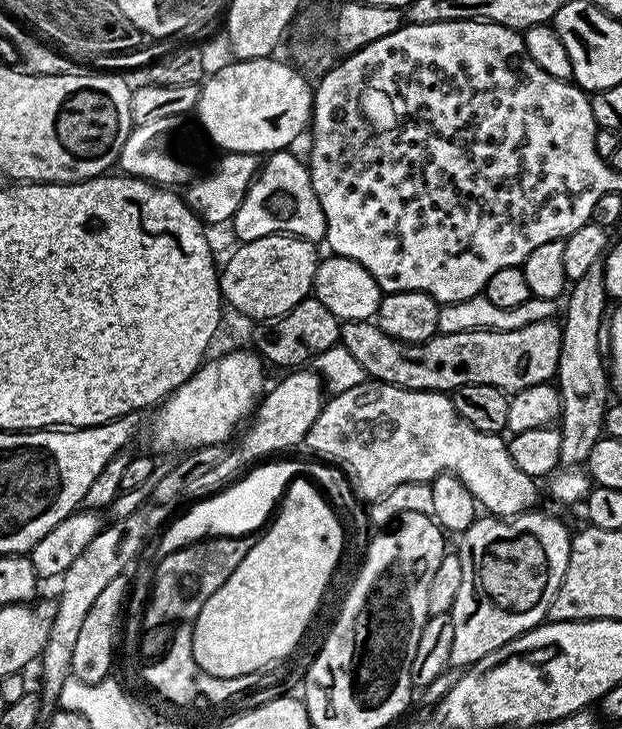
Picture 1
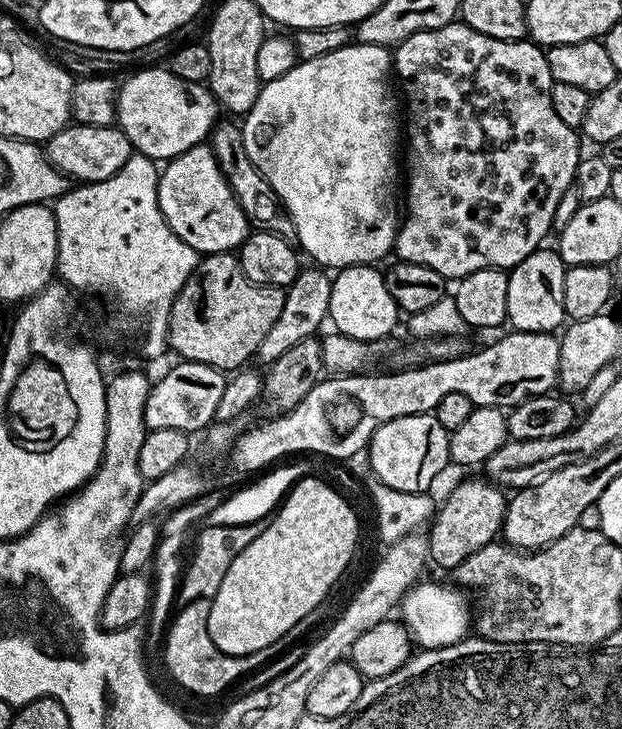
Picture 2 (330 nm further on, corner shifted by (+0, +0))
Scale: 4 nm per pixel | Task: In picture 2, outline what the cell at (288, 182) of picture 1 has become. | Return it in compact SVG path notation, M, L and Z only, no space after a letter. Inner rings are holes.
M207 143L196 144L163 165L156 182L158 206L174 234L198 254L232 252L250 235L250 225Z

